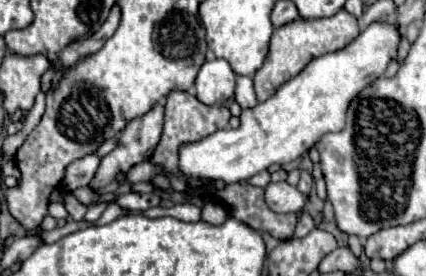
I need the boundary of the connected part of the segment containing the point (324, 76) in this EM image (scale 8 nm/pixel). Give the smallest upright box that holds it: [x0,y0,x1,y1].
[179,20,401,184]

